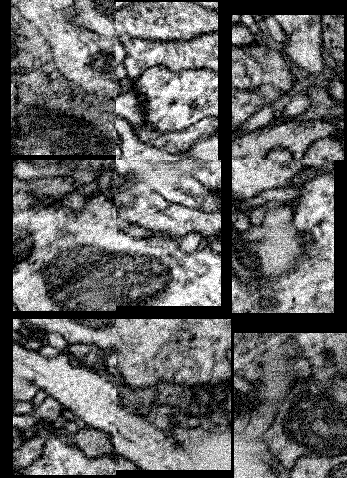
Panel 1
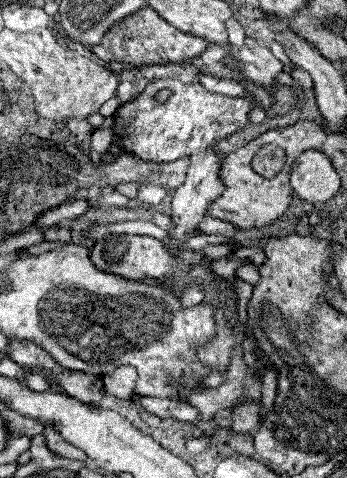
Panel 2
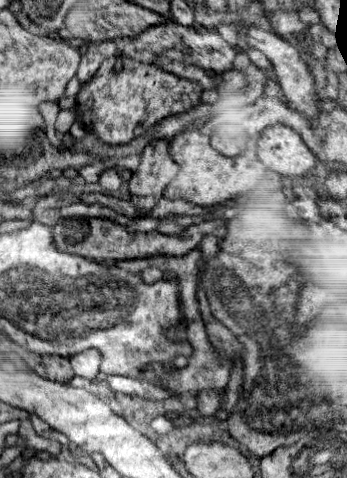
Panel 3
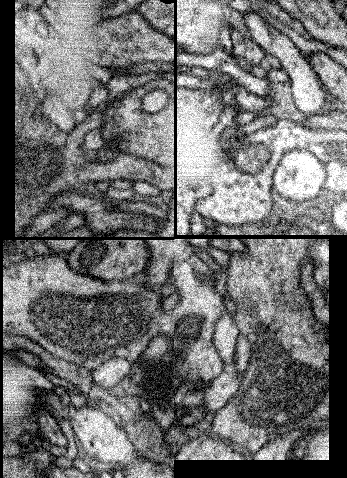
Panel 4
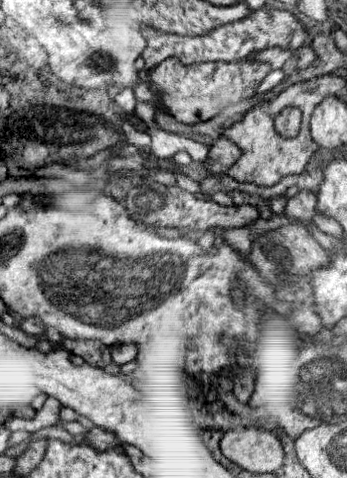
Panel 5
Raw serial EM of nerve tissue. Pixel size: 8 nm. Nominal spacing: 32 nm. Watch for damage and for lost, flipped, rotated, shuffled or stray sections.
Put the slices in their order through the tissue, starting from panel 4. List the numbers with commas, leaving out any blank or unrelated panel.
4, 2, 3, 5, 1

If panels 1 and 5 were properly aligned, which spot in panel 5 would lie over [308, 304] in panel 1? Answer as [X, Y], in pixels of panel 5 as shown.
[343, 296]

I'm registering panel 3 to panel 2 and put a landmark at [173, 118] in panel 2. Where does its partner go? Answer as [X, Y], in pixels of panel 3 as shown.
[125, 95]

